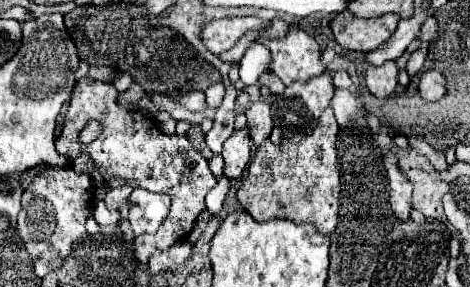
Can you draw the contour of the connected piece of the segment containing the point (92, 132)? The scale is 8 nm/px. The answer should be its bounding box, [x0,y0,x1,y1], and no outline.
[78,120,102,144]

